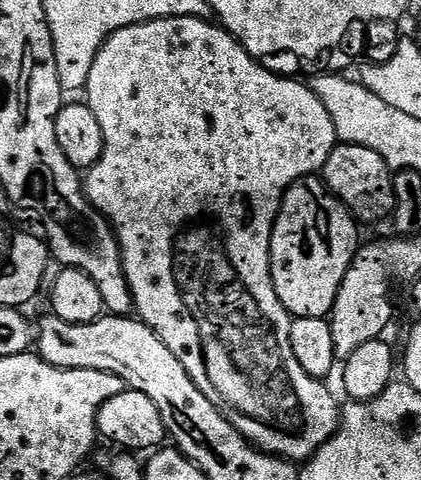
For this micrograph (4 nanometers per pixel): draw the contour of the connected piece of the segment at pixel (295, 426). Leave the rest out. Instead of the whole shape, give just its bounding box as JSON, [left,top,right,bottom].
[84,17,340,463]

